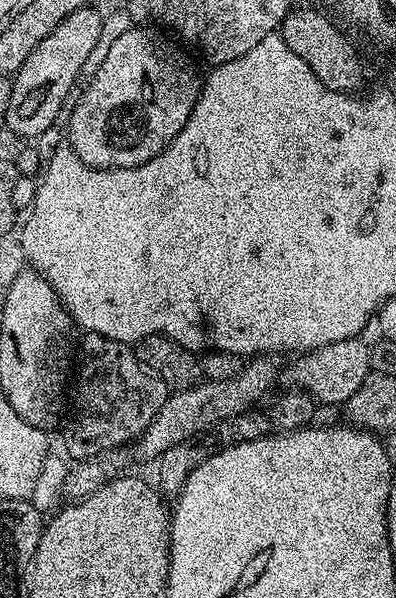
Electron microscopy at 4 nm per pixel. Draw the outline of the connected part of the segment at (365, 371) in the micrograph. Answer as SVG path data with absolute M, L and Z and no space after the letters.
M362 339L342 340L333 342L329 346L315 348L311 352L305 352L294 357L295 360L288 368L281 372L281 380L284 380L291 390L306 392L316 405L336 404L342 406L347 403L354 391L365 382L365 378L372 372L370 366L371 349L367 344L362 344Z

